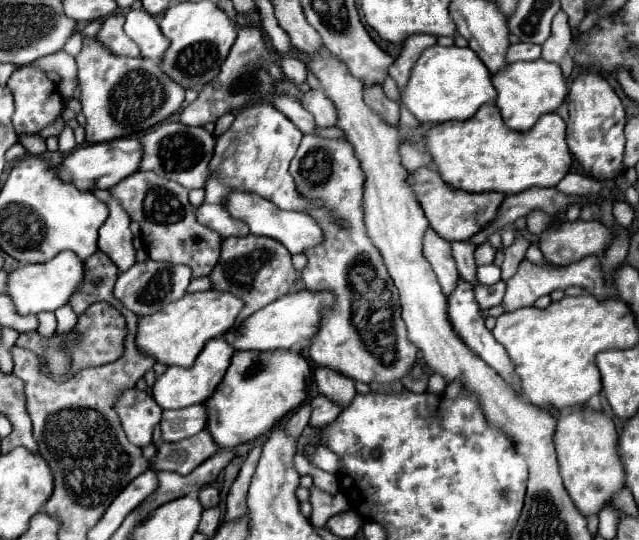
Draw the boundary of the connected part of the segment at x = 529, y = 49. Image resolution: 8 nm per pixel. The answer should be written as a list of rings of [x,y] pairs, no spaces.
[[[511,44],[505,58],[509,62],[519,62],[519,60],[537,60],[541,56],[541,46],[539,44]]]

